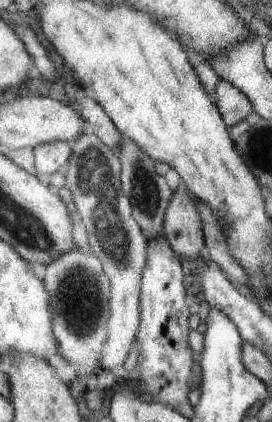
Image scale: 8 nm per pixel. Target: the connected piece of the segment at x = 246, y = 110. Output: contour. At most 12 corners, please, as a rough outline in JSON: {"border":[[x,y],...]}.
{"border":[[220,79],[213,96],[225,124],[245,121],[252,101]]}

